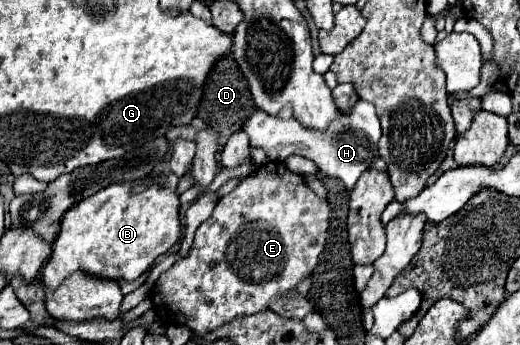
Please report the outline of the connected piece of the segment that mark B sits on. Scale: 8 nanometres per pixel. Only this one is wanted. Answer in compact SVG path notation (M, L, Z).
M165 173L153 177L149 187L139 193L133 193L133 183L109 185L69 209L53 243L53 253L41 269L41 283L55 289L79 269L115 281L135 281L141 277L181 235L177 183L179 179L173 173Z

